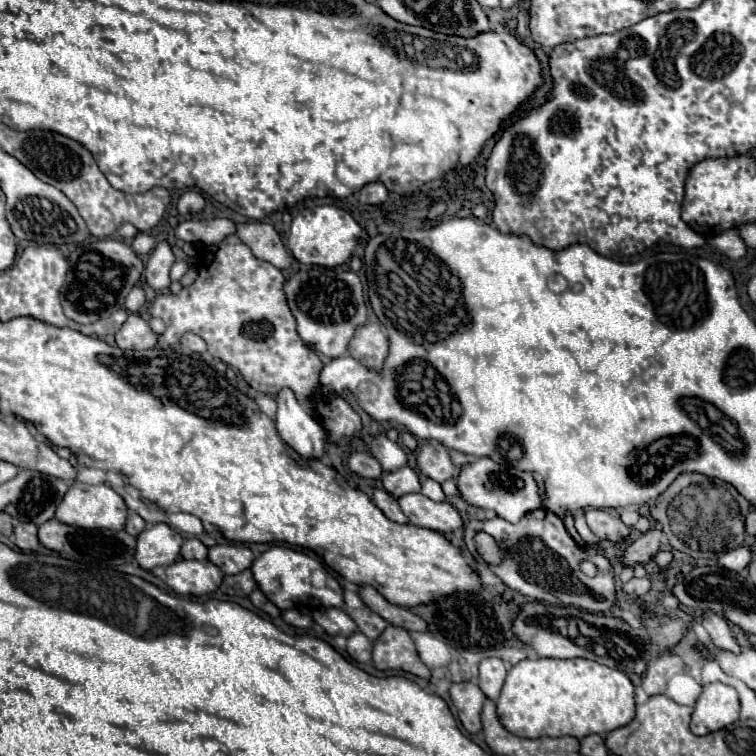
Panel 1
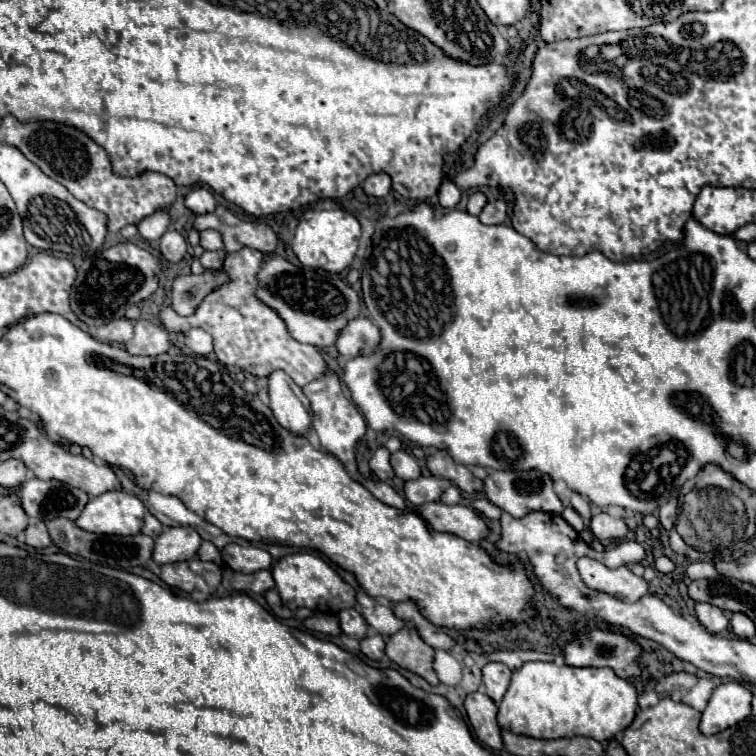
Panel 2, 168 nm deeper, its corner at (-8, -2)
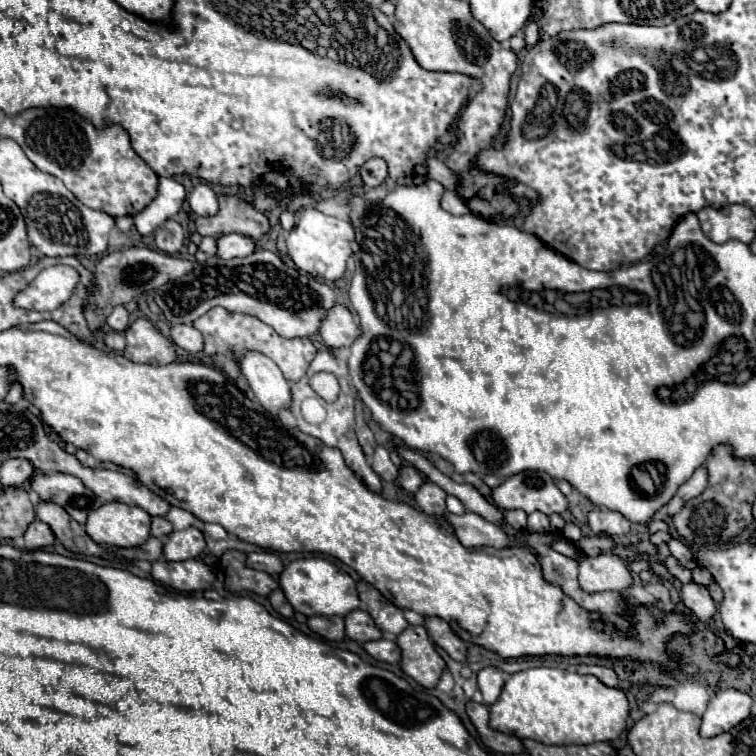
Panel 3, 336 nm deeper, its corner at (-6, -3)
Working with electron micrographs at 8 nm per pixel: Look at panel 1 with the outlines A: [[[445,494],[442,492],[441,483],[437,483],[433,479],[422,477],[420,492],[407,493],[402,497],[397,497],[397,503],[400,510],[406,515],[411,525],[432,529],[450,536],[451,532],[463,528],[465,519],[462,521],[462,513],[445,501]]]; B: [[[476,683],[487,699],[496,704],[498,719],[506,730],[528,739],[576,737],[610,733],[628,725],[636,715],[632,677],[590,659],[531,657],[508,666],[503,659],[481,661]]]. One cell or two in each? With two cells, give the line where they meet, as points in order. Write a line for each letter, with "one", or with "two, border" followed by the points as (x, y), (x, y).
A: two, border (419, 492), (433, 500), (444, 500)
B: two, border (508, 666), (503, 685), (495, 701)

